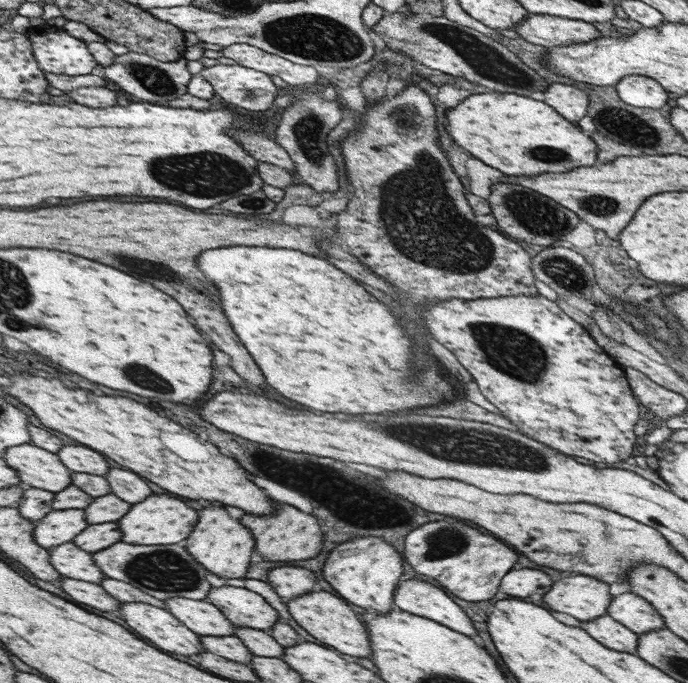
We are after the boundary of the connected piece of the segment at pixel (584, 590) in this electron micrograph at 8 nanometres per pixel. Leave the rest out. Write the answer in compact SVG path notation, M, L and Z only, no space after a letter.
M580 574L556 580L544 596L550 610L570 614L578 620L592 620L606 614L610 600L612 596L604 582Z

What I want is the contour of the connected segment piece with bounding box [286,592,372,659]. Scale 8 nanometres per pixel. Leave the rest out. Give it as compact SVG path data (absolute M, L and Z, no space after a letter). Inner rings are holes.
M312 592L286 602L286 606L292 618L320 644L326 644L326 647L336 648L344 654L357 658L371 658L372 650L370 650L368 632L360 622L360 618L352 612L352 608L344 600L338 600L330 592Z

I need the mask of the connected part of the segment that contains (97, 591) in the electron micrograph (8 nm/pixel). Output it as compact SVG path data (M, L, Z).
M62 577L62 580L60 580L57 585L59 585L72 600L76 600L76 602L80 602L80 604L88 604L88 606L104 612L119 610L119 604L121 602L113 596L110 596L110 593L104 590L101 584Z

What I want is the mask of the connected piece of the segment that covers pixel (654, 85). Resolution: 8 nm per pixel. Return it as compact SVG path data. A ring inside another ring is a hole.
M639 74L626 76L614 88L617 95L633 107L664 110L669 99L668 91L656 80L648 80Z

